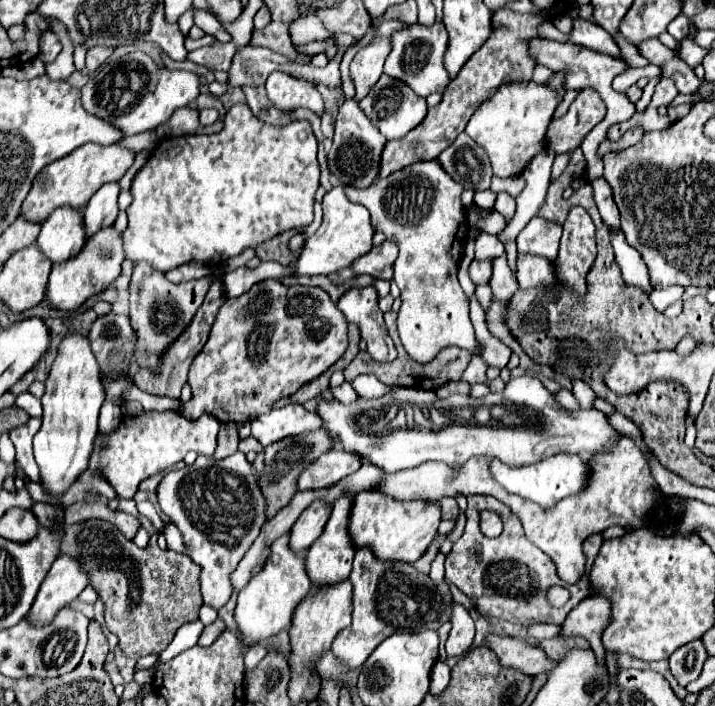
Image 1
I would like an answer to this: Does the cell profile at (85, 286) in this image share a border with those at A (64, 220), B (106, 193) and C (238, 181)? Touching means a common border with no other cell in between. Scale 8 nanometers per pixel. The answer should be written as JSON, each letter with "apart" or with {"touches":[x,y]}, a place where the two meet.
{"A":{"touches":[71,257]},"B":{"touches":[99,231]},"C":{"touches":[122,246]}}

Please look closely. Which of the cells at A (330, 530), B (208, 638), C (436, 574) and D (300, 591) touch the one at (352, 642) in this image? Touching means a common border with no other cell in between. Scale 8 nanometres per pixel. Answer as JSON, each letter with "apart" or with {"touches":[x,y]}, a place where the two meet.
{"A":{"touches":[351,563]},"B":"apart","C":{"touches":[434,581]},"D":"apart"}

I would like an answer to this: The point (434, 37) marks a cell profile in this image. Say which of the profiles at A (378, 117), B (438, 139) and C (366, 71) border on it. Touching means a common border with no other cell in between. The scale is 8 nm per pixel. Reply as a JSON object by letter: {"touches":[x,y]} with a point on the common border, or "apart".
{"A":{"touches":[406,83]},"B":{"touches":[446,86]},"C":{"touches":[387,55]}}

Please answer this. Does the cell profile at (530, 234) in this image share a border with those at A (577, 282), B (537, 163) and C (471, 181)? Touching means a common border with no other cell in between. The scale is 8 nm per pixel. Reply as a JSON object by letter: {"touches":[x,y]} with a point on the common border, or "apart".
{"A":{"touches":[559,242]},"B":{"touches":[525,225]},"C":"apart"}

